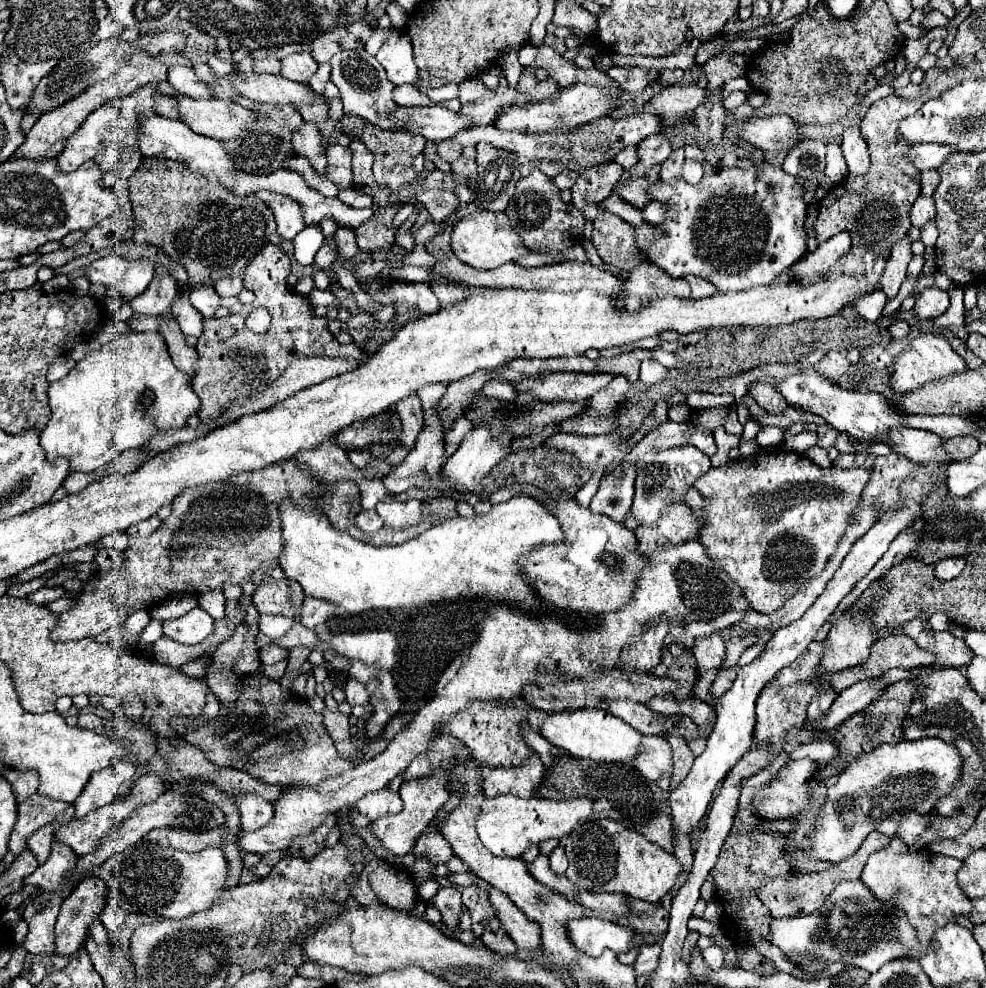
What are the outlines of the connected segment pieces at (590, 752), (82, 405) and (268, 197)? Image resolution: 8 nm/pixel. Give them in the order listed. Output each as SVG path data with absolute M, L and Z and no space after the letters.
M584 708L584 710L564 710L564 712L552 712L548 714L540 726L538 732L556 748L566 750L574 758L590 758L596 762L614 762L631 765L636 750L640 750L640 732L632 730L626 722L620 718L600 710L600 708Z
M158 332L124 334L100 350L88 352L68 376L52 382L48 388L52 418L42 430L40 444L46 450L48 460L56 456L66 456L70 460L70 472L92 472L116 458L120 452L144 446L152 434L160 430L174 430L186 424L186 420L198 412L200 398L190 386L186 372L182 374L170 360L164 338Z
M260 192L256 196L272 208L272 212L276 216L276 224L278 224L278 234L284 240L294 240L294 236L306 228L302 214L300 214L300 206L296 206L296 202L292 202L290 198L284 198L278 194L268 194L268 192Z

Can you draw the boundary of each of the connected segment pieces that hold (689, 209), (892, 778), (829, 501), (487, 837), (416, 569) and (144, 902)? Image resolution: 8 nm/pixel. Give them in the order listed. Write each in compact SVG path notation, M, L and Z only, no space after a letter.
M762 162L762 164L756 164L748 170L742 170L742 168L720 168L716 170L714 174L706 174L698 184L688 184L684 178L678 178L670 184L658 180L652 184L652 188L648 190L648 196L650 200L654 202L660 202L664 204L666 208L666 218L664 222L658 226L658 232L656 232L656 238L652 242L648 242L644 246L644 254L646 254L646 260L652 262L654 266L658 266L660 270L664 270L670 278L684 278L686 274L694 274L694 276L700 276L708 282L712 282L718 290L722 292L738 292L738 290L750 290L754 286L760 286L760 284L772 284L786 268L790 268L792 264L796 264L804 252L808 252L808 236L806 236L806 228L804 228L804 220L806 220L806 212L808 212L808 204L804 202L804 186L800 184L800 180L796 176L790 176L782 170L782 166L774 166L770 162Z
M936 738L882 744L872 752L858 756L856 762L852 760L828 786L826 802L814 818L808 858L834 864L852 856L874 830L894 836L896 826L906 812L928 814L934 808L936 798L942 798L952 790L960 776L960 766L962 758L958 750Z
M762 450L758 454L758 460L754 456L748 456L744 460L738 460L736 464L730 464L726 462L724 466L718 466L718 468L710 468L696 484L694 488L700 492L700 496L704 498L704 516L702 516L702 526L700 526L700 534L698 534L698 540L700 544L704 546L706 554L718 562L722 566L722 570L738 584L738 588L742 590L742 596L748 600L748 604L760 612L760 614L772 614L776 612L784 600L788 600L790 596L794 596L810 578L814 578L816 574L820 574L820 570L824 570L828 558L834 554L836 546L838 546L838 540L840 536L844 534L844 530L848 528L850 520L852 520L852 512L856 508L856 502L860 500L860 494L864 490L868 482L868 472L866 470L860 470L860 468L850 468L850 470L842 470L838 466L830 466L830 468L820 468L818 464L814 464L810 458L806 458L804 454L796 454L796 452L786 452L786 450Z
M494 796L482 802L482 810L476 820L480 842L496 856L520 858L532 844L570 834L578 824L592 816L592 798L566 798L566 800L544 800L544 798L516 798L516 796Z
M524 494L492 506L484 516L458 516L410 542L382 548L352 538L348 532L338 530L326 514L314 508L300 508L294 502L282 502L280 520L284 550L278 562L286 578L296 580L306 596L334 602L346 612L358 614L329 620L327 626L344 626L344 631L330 634L362 632L362 612L414 608L452 598L486 596L494 602L510 602L512 606L534 610L536 594L524 578L518 560L532 548L558 542L564 536L558 518L538 500Z
M144 840L126 852L108 858L98 872L108 888L107 905L101 916L108 945L112 948L112 944L120 944L131 958L129 943L133 931L142 924L155 921L153 916L180 920L212 906L224 890L228 862L220 848L204 848L192 854Z

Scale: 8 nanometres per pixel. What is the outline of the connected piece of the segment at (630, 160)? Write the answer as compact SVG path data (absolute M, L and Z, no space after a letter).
M626 146L620 154L616 154L616 162L622 166L622 168L632 168L636 162L638 162L638 146Z

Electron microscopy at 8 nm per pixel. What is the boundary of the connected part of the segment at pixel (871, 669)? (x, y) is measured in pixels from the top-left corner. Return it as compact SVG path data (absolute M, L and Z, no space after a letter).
M892 634L888 638L876 640L876 646L872 646L872 654L868 662L864 662L864 666L856 666L852 670L842 670L832 674L830 684L836 692L842 692L860 680L878 678L880 674L892 668L912 670L916 666L934 666L934 662L936 656L916 646L912 638L904 634Z

